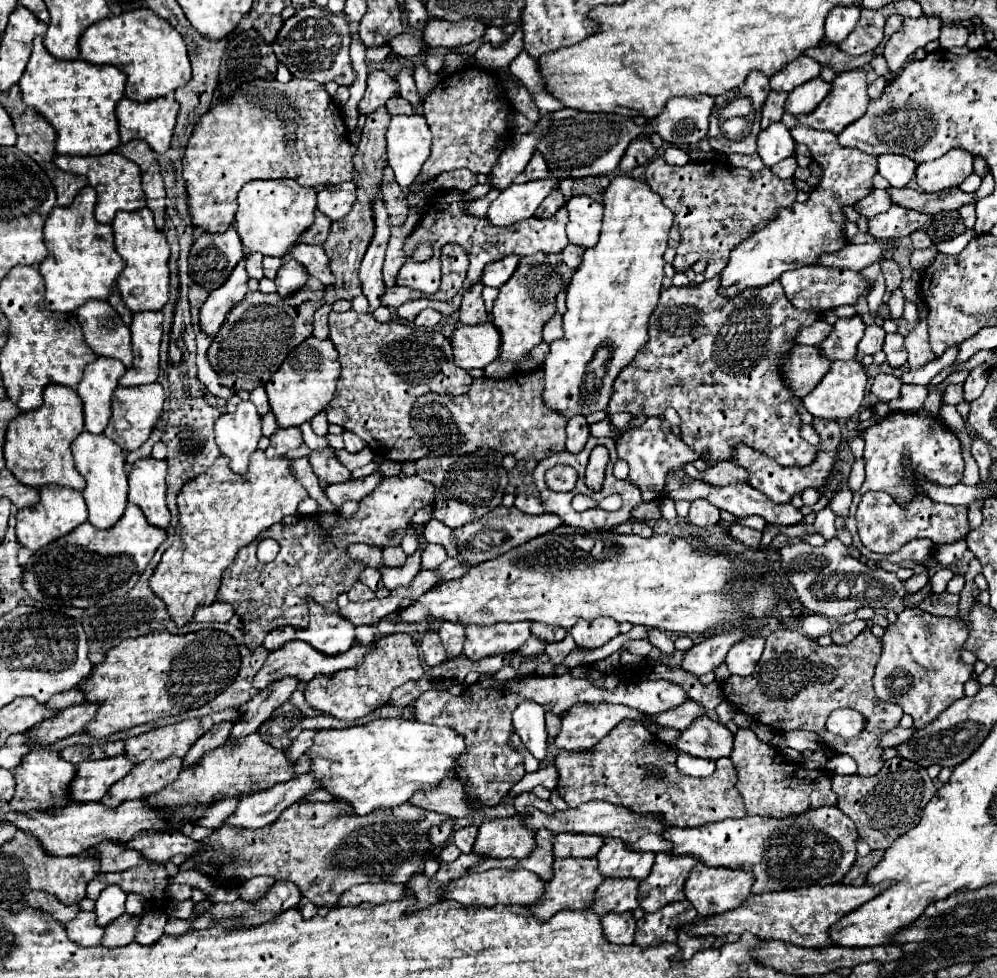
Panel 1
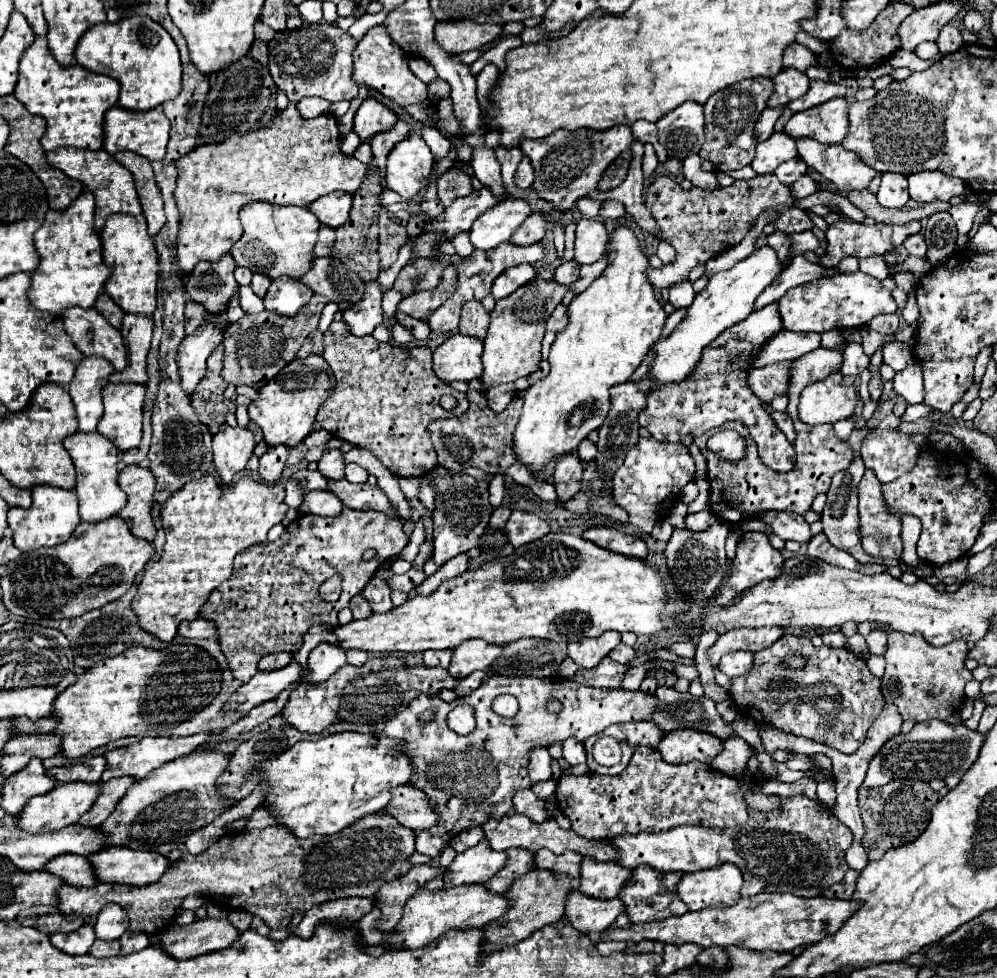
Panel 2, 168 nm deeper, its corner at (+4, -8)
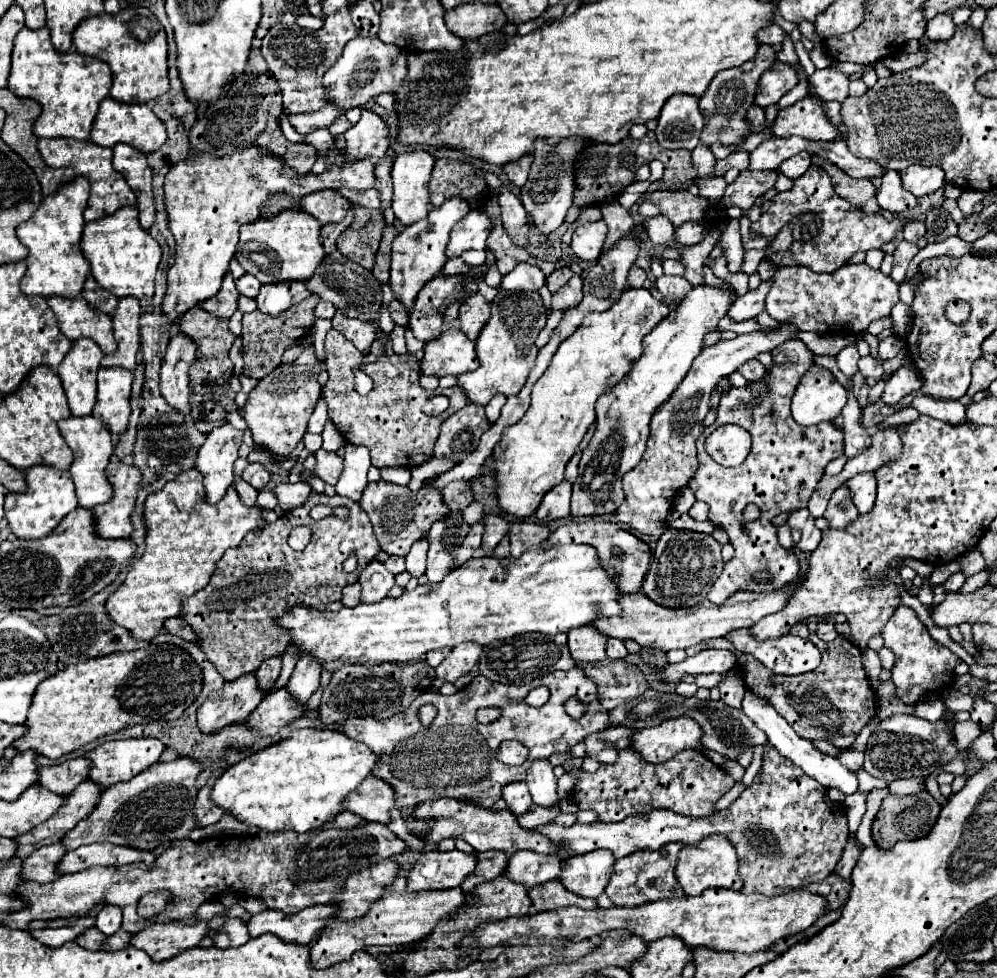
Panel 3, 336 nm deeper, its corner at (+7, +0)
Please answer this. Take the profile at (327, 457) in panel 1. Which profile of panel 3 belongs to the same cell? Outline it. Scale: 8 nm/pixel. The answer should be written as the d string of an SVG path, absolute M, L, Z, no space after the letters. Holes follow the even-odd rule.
M370 482L364 492L360 506L368 514L374 534L382 546L384 552L396 554L396 556L406 556L410 546L428 534L430 526L434 520L442 520L448 514L448 506L442 504L442 494L434 488L420 488L416 494L408 490L406 486L390 484L390 482Z

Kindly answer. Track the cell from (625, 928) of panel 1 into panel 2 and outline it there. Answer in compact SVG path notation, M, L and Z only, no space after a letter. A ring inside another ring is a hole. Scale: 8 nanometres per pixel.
M599 940L597 942L597 950L601 954L611 954L611 952L623 952L627 950L627 942L609 942L609 940Z

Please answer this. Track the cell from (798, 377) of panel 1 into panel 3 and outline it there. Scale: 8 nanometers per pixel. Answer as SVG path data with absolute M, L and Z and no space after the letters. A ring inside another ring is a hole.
M748 360L746 364L742 364L742 366L738 368L738 372L740 372L748 382L762 380L762 376L766 376L766 368L764 368L758 360Z

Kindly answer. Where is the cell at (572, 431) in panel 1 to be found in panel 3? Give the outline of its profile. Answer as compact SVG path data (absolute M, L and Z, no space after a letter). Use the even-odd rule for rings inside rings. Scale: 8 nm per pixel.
M568 480L556 484L550 492L544 494L536 510L538 520L546 520L546 518L554 520L554 518L570 516L570 496L572 496L572 484Z

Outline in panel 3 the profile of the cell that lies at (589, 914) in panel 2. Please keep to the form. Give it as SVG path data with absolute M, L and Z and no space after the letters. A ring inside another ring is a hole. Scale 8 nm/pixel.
M550 880L542 886L530 888L532 898L532 912L546 912L546 910L558 910L566 906L580 906L586 910L592 910L598 906L598 900L594 898L580 898L572 894L568 888L564 888L558 880Z

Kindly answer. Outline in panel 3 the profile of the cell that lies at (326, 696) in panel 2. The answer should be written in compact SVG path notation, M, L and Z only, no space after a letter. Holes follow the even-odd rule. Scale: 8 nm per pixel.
M286 688L276 690L274 694L266 694L264 700L258 704L258 708L250 714L248 722L252 728L260 730L262 736L272 736L280 728L292 724L296 718L304 716L308 710L306 704L298 704Z

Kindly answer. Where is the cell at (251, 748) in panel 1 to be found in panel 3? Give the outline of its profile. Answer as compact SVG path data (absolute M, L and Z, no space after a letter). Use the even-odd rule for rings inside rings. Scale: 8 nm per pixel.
M182 756L170 762L156 762L132 780L110 786L104 790L94 812L68 832L62 840L64 846L76 850L82 844L112 842L140 850L154 850L166 842L188 838L198 826L194 824L194 800L198 796L196 778L200 772L202 768L198 768L198 760Z

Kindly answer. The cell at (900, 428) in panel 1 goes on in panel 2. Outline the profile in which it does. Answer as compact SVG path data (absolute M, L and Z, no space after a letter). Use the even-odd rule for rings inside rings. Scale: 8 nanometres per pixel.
M865 470L859 482L859 518L861 538L867 554L875 558L901 558L901 520L885 516L881 482L873 472ZM893 522L893 528L891 528Z

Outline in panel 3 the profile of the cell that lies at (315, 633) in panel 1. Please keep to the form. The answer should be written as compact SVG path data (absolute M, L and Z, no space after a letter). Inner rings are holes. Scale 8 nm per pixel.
M302 656L294 668L290 682L286 684L288 692L302 704L306 704L320 684L320 672L322 668L318 668L316 660L310 660L310 656Z

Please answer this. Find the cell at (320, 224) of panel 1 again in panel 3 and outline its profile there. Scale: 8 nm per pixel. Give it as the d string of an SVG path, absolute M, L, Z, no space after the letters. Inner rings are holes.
M350 212L344 220L322 226L322 230L320 230L320 238L322 238L322 246L324 246L324 250L326 250L328 254L332 254L332 252L336 250L336 238L342 234L342 230L346 230L346 228L350 226L352 216L354 216L354 214Z

